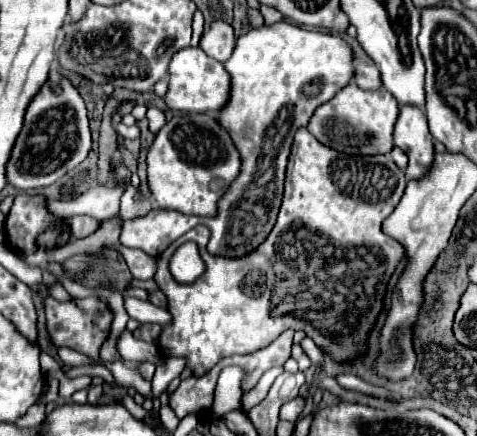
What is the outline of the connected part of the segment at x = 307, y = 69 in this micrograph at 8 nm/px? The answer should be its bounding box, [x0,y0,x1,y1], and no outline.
[121,21,355,257]

